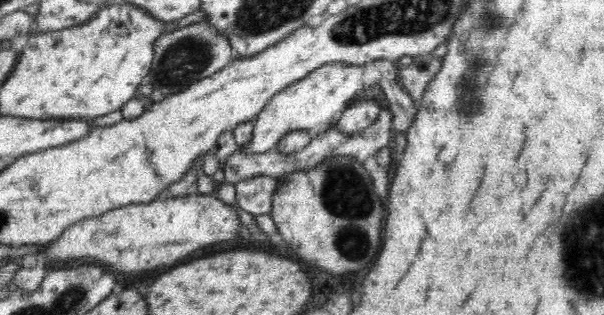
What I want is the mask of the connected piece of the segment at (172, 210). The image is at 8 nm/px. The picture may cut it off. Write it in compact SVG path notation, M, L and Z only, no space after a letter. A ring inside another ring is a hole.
M164 194L148 204L130 204L119 209L113 209L99 217L90 217L70 225L55 241L39 244L37 253L41 265L51 265L55 261L75 261L81 257L97 259L105 268L123 273L139 273L155 267L173 267L181 261L187 261L193 253L201 249L209 249L209 245L227 243L235 239L241 223L238 218L240 211L222 202L212 195L191 194L187 196L172 196Z

